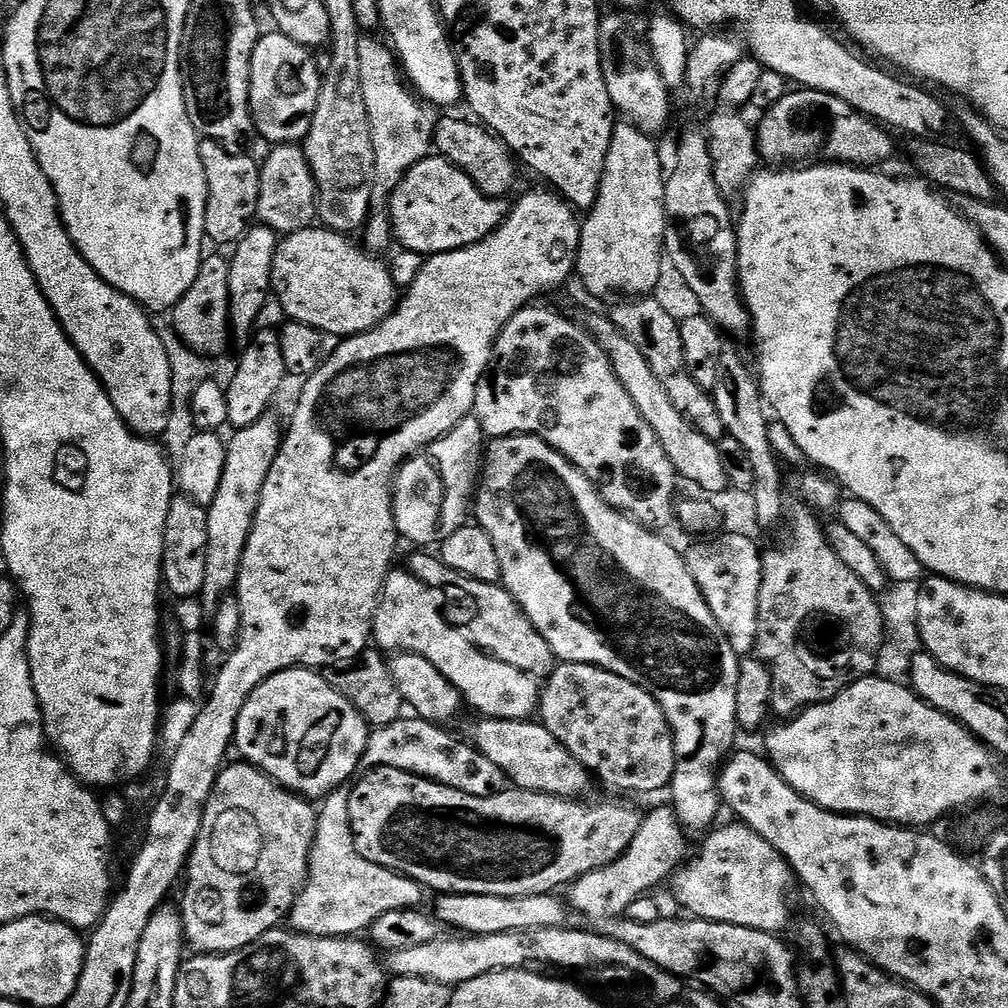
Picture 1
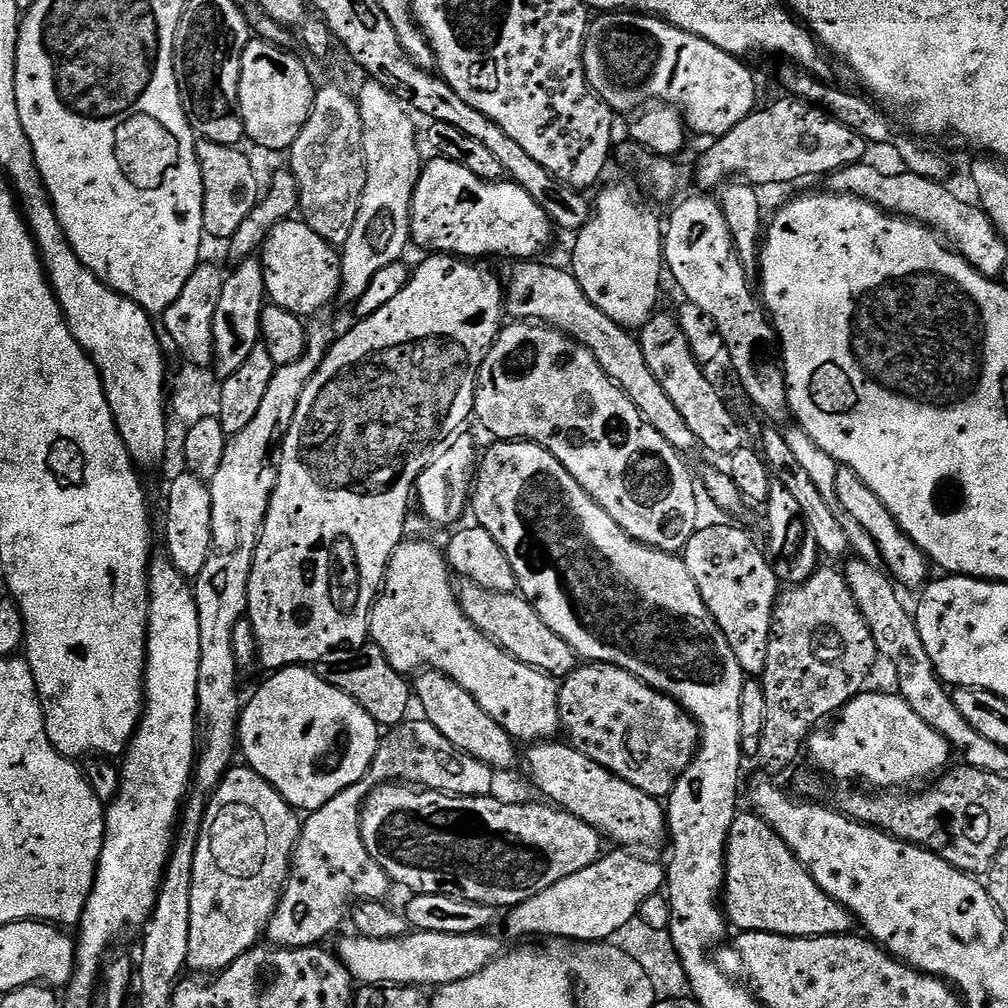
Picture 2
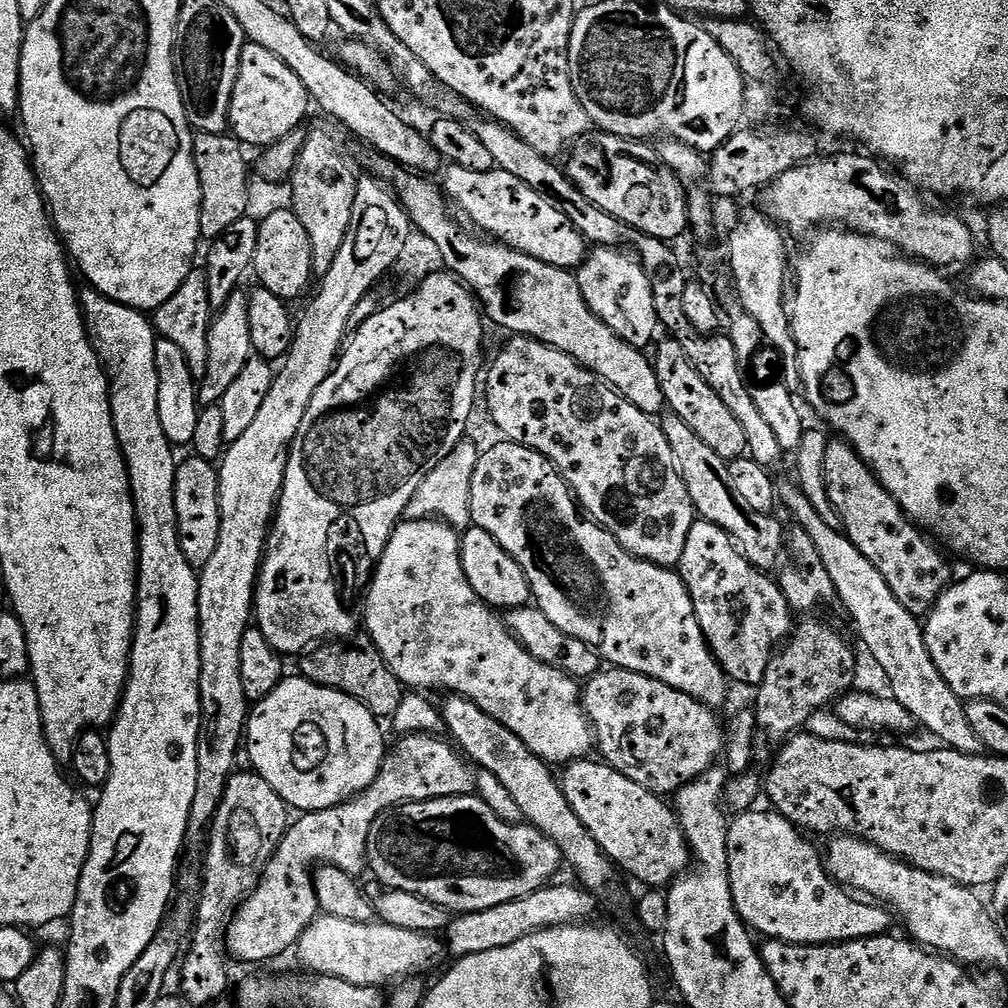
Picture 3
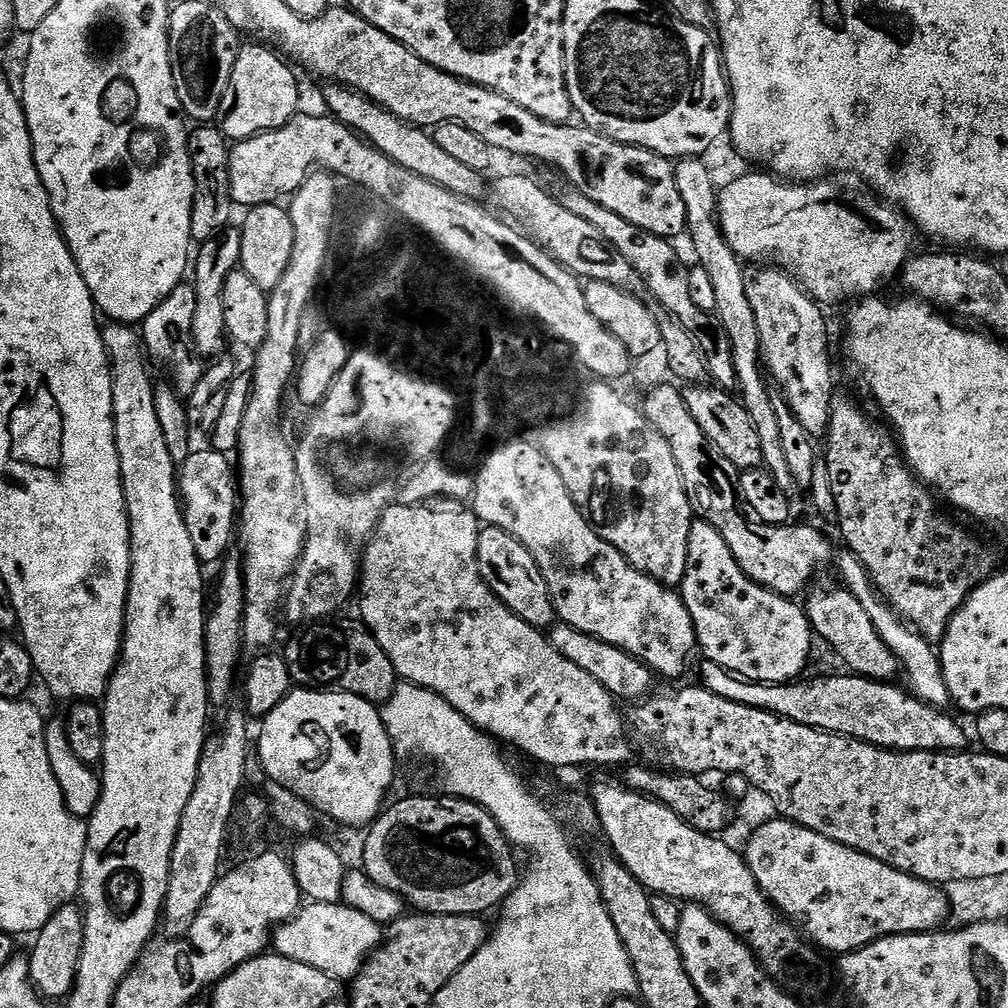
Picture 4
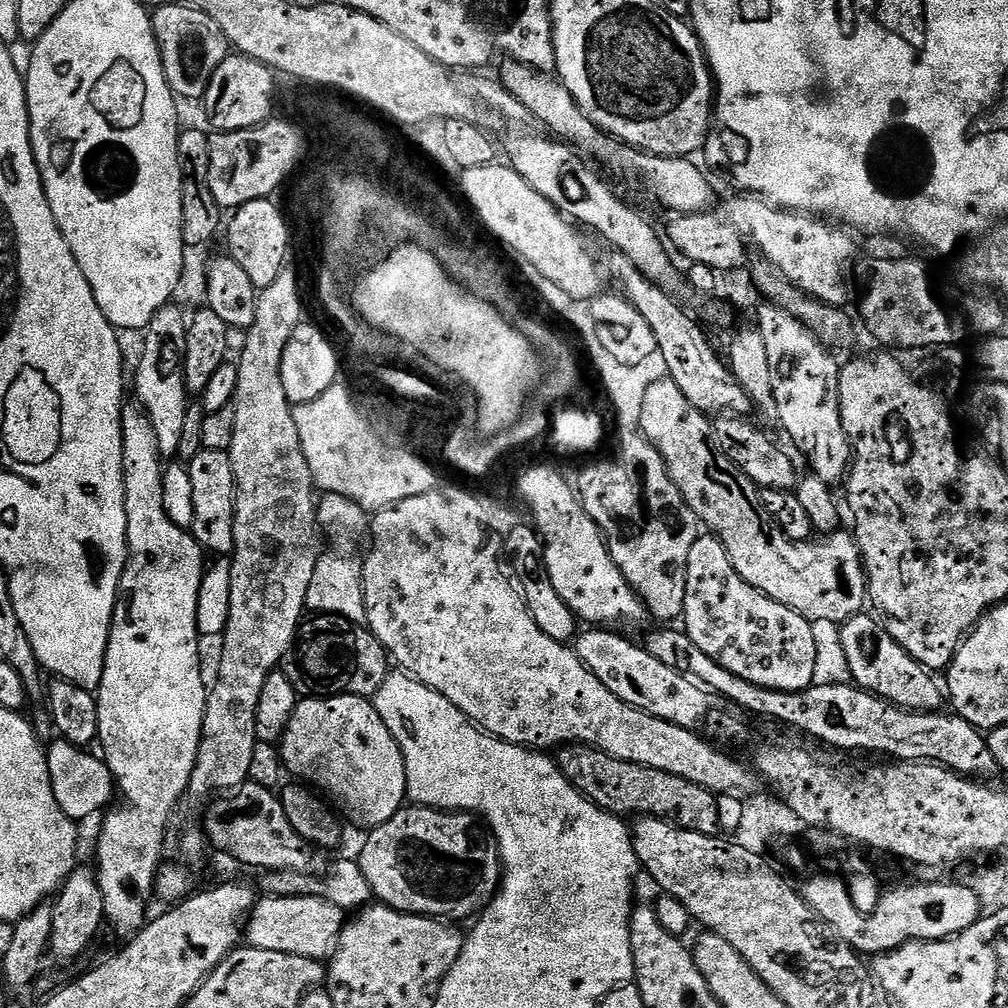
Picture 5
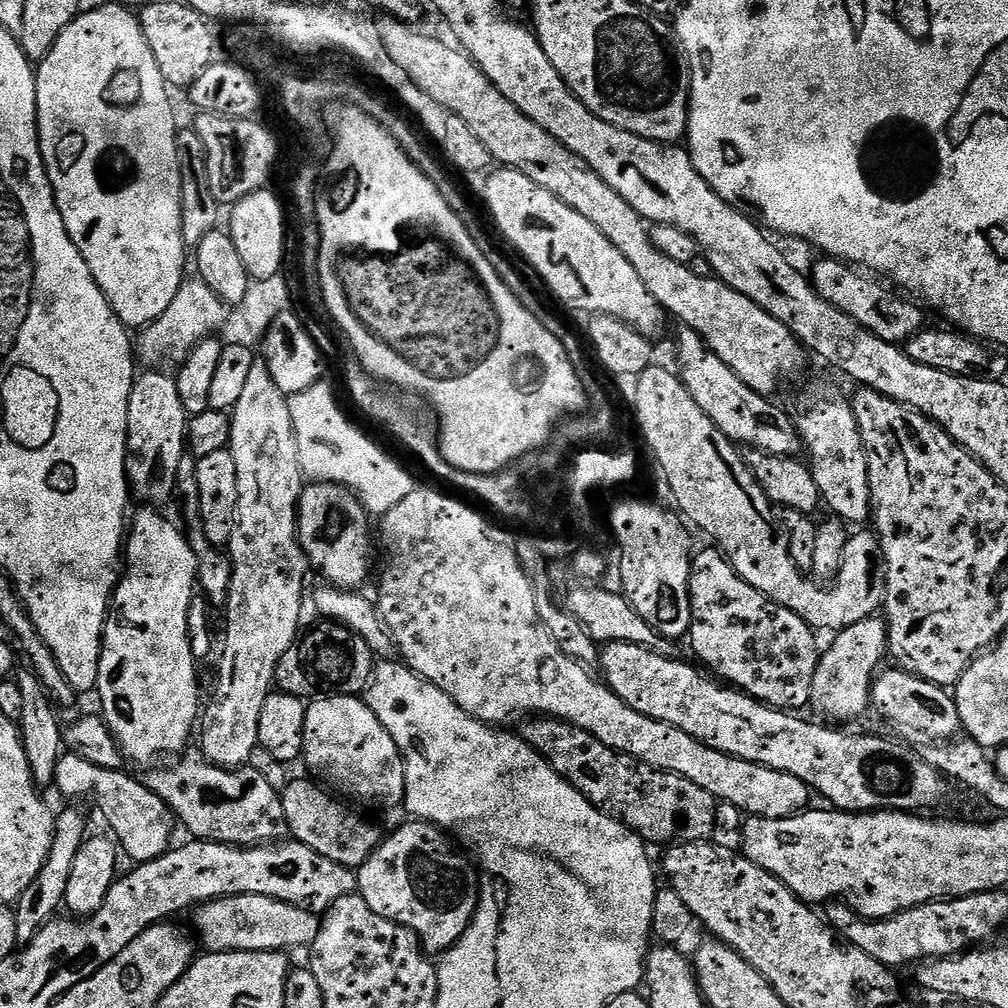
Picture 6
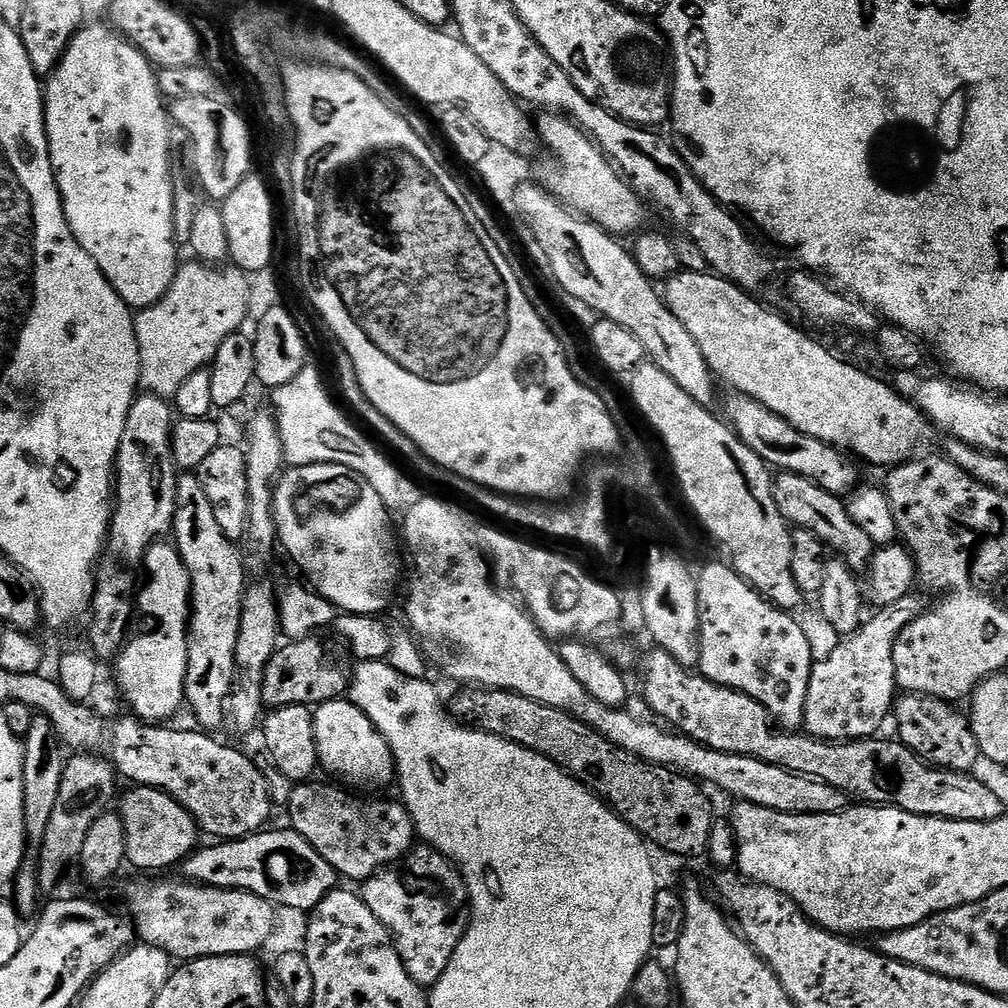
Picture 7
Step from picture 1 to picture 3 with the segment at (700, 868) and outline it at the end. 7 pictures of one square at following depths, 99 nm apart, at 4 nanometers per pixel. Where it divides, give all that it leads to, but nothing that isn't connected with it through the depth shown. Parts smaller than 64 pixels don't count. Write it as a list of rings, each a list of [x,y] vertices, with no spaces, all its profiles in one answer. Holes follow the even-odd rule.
[[[775,810],[760,811],[739,813],[728,825],[728,881],[732,887],[732,905],[753,933],[761,932],[768,940],[785,940],[787,944],[844,944],[847,940],[883,936],[891,929],[888,927],[892,920],[894,924],[893,913],[885,905],[857,898],[847,887],[837,884],[828,875],[821,849],[819,852],[801,829]]]

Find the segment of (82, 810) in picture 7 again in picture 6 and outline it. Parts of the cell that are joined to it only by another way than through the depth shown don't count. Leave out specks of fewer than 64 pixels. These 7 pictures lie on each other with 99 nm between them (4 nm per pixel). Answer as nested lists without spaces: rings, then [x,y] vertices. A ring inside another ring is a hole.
[[[68,807],[72,808],[68,808],[64,813],[56,816],[56,829],[50,846],[50,854],[46,858],[42,870],[38,870],[38,878],[34,878],[34,882],[30,882],[30,886],[26,886],[26,890],[14,905],[18,922],[18,945],[20,946],[29,944],[40,933],[42,926],[46,926],[48,921],[59,913],[56,911],[61,911],[66,885],[70,883],[70,870],[74,866],[74,857],[89,835],[88,820],[76,809],[79,807]]]

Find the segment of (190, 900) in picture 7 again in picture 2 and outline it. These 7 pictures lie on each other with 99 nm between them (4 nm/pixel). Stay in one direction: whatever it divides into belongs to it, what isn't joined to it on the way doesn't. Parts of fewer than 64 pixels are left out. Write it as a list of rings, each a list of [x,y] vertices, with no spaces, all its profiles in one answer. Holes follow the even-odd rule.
[[[409,931],[397,940],[366,938],[349,934],[340,940],[338,959],[348,967],[353,981],[364,986],[382,984],[411,984],[443,986],[470,978],[501,955],[502,947],[492,934],[434,934],[433,932]]]

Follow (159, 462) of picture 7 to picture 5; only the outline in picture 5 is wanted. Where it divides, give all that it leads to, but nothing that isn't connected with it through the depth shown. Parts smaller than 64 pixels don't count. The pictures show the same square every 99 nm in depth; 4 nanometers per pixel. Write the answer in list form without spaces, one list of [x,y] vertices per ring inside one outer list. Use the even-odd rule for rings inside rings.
[[[169,302],[154,314],[154,318],[143,329],[144,353],[140,356],[140,365],[136,368],[136,396],[144,413],[154,428],[158,438],[158,450],[161,457],[176,456],[178,446],[182,442],[182,426],[186,426],[186,414],[190,403],[190,394],[186,390],[186,329],[188,320],[186,312]]]

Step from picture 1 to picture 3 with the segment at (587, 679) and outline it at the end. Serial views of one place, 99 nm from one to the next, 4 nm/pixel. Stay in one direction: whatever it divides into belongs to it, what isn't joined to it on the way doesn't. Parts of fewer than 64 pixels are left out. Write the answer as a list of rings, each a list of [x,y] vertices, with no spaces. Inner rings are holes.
[[[608,666],[603,670],[597,670],[590,679],[583,681],[582,703],[584,705],[584,712],[588,716],[588,722],[592,725],[594,744],[598,749],[598,752],[600,748],[600,753],[598,753],[599,759],[612,768],[617,768],[622,774],[626,774],[626,778],[630,778],[630,782],[638,782],[638,786],[642,786],[648,792],[654,792],[657,794],[665,794],[664,792],[669,792],[669,794],[675,794],[679,792],[685,784],[689,784],[691,780],[697,780],[700,775],[713,767],[713,765],[719,761],[716,760],[719,756],[721,759],[721,757],[725,755],[726,732],[722,727],[722,720],[720,724],[719,718],[716,717],[719,715],[702,702],[698,702],[694,698],[690,698],[690,694],[674,690],[674,686],[666,686],[666,682],[658,682],[654,678],[643,676],[637,672],[631,672],[625,668],[614,668]]]

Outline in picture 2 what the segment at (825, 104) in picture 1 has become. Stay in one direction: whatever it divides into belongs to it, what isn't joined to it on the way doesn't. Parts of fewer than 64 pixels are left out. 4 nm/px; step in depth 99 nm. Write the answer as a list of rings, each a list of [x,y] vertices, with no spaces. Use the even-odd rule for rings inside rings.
[[[783,98],[769,108],[757,107],[749,116],[742,118],[734,130],[726,135],[713,139],[712,144],[700,156],[696,164],[697,189],[719,189],[725,182],[739,178],[753,186],[760,184],[792,184],[795,180],[808,180],[811,176],[827,178],[833,172],[842,170],[846,166],[854,166],[865,159],[864,151],[870,148],[867,140],[863,140],[850,126],[842,126],[833,116],[828,115],[822,108],[814,104],[805,104],[795,98]]]

